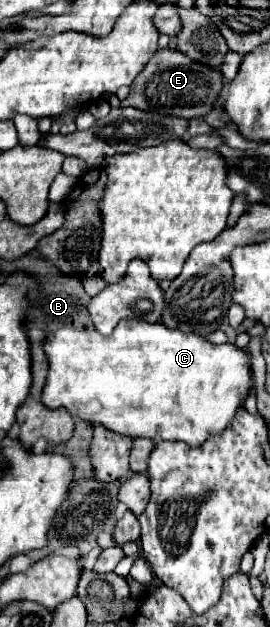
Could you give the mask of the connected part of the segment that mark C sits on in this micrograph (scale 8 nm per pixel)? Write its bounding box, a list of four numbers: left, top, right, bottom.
[42,318,254,448]

